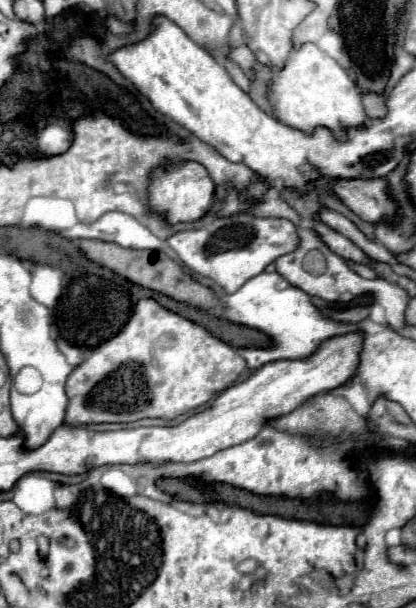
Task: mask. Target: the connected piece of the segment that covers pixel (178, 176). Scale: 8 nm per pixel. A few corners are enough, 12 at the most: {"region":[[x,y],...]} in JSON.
{"region":[[203,165],[153,171],[151,209],[171,223],[209,211],[213,181]]}

